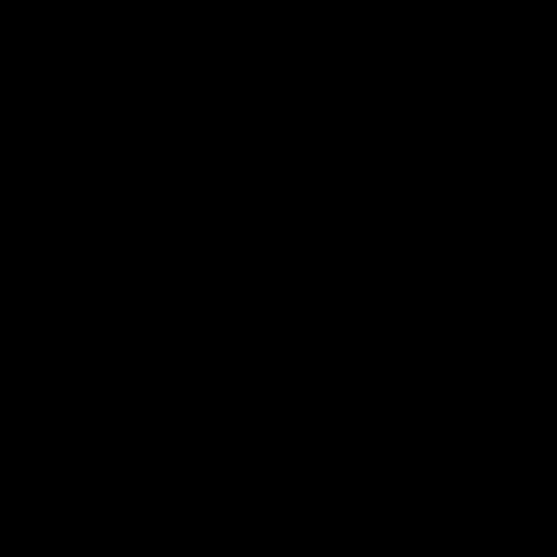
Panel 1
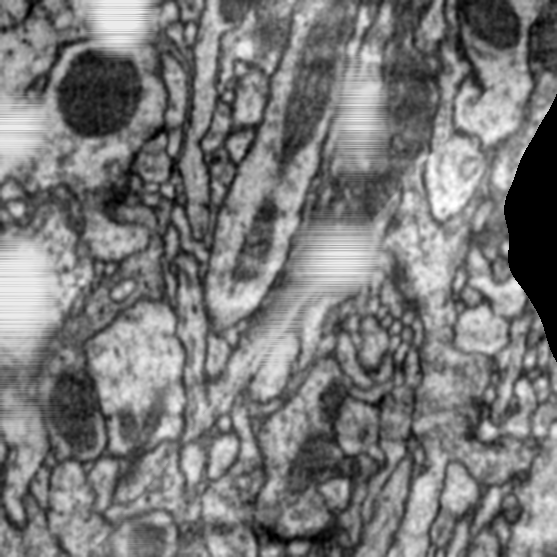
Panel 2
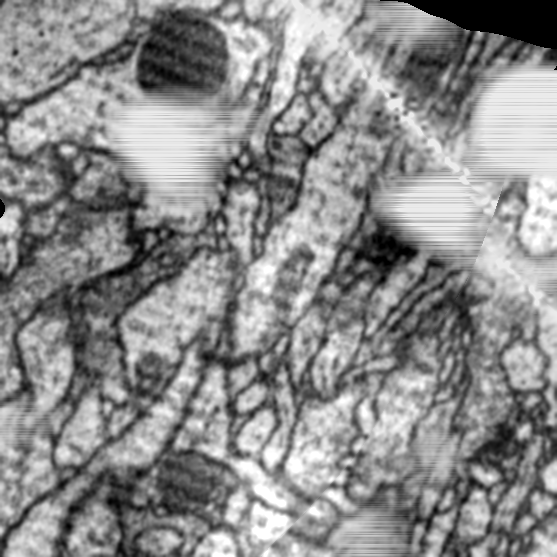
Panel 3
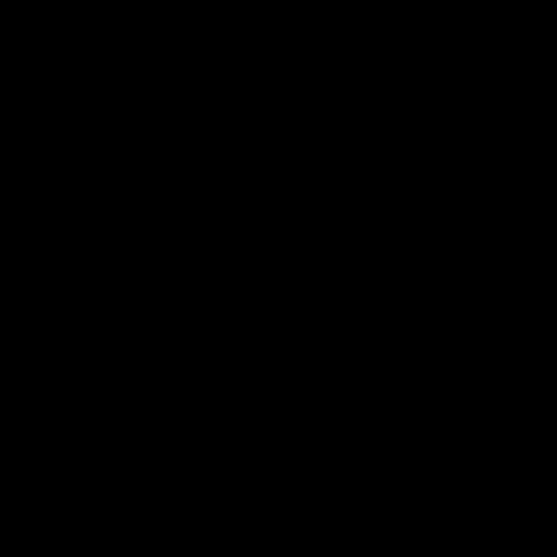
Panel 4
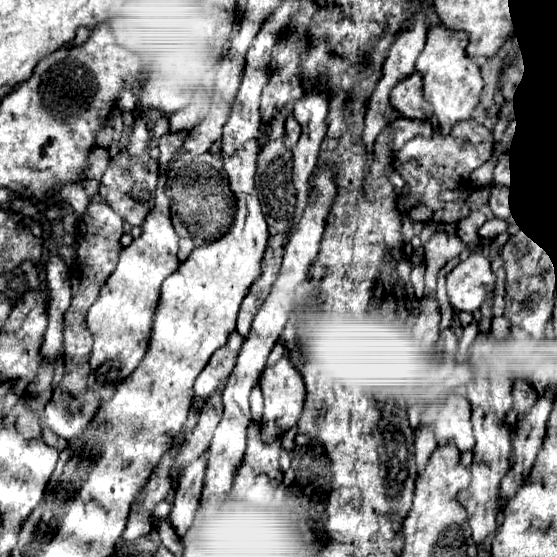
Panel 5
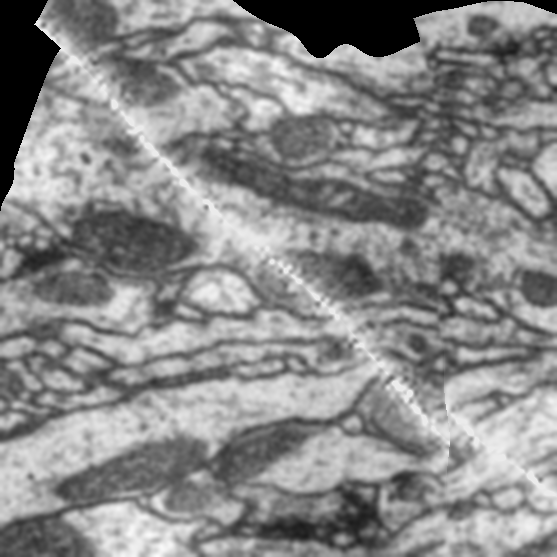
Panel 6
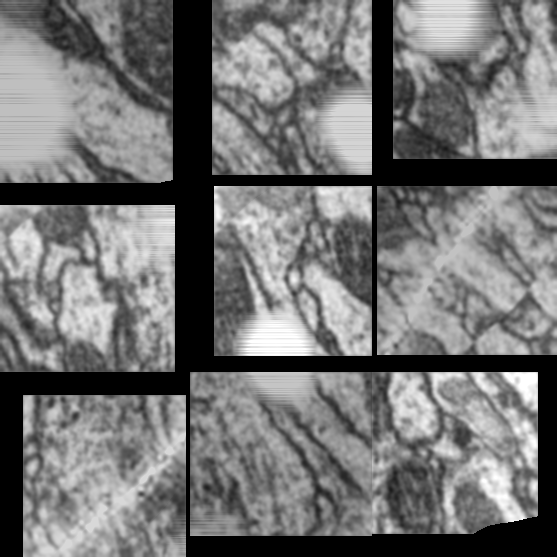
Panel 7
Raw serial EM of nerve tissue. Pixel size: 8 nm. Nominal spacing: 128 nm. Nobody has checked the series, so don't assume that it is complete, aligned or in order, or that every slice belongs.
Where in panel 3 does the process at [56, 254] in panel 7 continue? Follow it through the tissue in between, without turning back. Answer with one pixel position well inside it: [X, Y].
[475, 514]

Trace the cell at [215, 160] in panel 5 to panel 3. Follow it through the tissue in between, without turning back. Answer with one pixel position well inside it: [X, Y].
[287, 153]

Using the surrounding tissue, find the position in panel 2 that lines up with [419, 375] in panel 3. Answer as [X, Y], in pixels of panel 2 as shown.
[375, 358]

